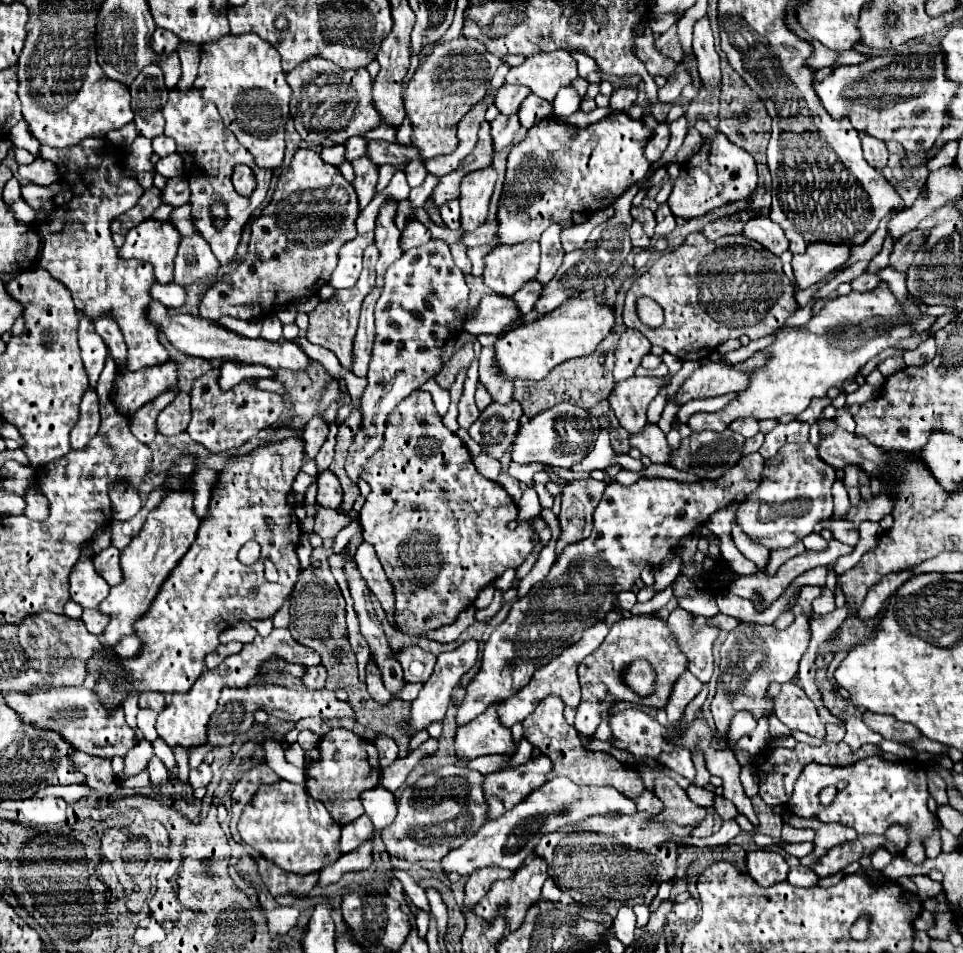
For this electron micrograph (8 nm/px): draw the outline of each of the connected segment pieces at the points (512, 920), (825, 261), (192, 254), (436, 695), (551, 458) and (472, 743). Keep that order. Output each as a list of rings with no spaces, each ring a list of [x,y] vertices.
[[[530,858],[516,870],[512,880],[498,880],[490,888],[488,896],[478,902],[474,908],[474,914],[478,914],[484,920],[490,920],[496,916],[496,908],[500,904],[506,904],[506,920],[508,920],[508,930],[516,930],[520,922],[524,920],[524,914],[528,906],[540,900],[542,884],[548,878],[546,872],[546,860],[544,858]]]
[[[812,242],[808,244],[804,254],[792,256],[794,276],[800,288],[808,288],[822,280],[828,272],[842,266],[848,258],[848,244],[828,244],[828,242]]]
[[[194,234],[190,238],[182,238],[178,256],[174,260],[174,284],[190,286],[196,280],[216,274],[220,264],[212,254],[208,242]]]
[[[466,640],[462,646],[450,650],[450,652],[442,652],[438,656],[438,662],[436,662],[436,670],[432,674],[432,678],[424,684],[422,692],[418,694],[418,698],[412,702],[412,714],[410,714],[410,720],[408,724],[402,724],[402,732],[418,732],[418,730],[424,730],[428,728],[432,722],[438,722],[444,718],[446,714],[446,708],[450,704],[450,694],[452,690],[460,684],[460,678],[476,664],[478,660],[478,642],[476,640]]]
[[[558,404],[538,416],[522,422],[520,438],[512,444],[512,460],[518,464],[528,462],[542,462],[548,466],[572,466],[580,462],[586,452],[582,454],[566,454],[562,448],[562,436],[556,430],[558,422],[564,422],[564,416],[574,410],[570,404]]]
[[[492,702],[486,708],[486,712],[458,728],[456,732],[458,758],[476,758],[484,754],[512,756],[516,752],[516,742],[512,740],[510,728],[506,728],[498,718],[500,704],[502,702]]]

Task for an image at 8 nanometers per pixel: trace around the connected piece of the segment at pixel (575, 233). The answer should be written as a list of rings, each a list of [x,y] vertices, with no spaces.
[[[597,213],[589,214],[587,220],[582,224],[574,224],[570,228],[564,228],[562,230],[562,246],[566,252],[572,252],[576,248],[582,248],[590,236],[590,230],[593,230],[597,225],[598,221],[605,221],[606,216],[602,218],[598,217]]]

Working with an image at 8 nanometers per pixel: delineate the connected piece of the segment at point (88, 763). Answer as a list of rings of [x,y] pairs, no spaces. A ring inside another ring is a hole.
[[[76,752],[72,756],[72,762],[76,762],[76,766],[82,774],[86,774],[84,784],[90,784],[90,786],[94,784],[94,790],[100,796],[110,796],[116,792],[118,784],[116,784],[108,758],[96,758],[96,756],[88,756],[84,752]]]

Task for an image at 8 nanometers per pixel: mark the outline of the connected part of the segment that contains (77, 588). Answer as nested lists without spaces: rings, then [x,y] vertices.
[[[78,562],[70,574],[70,596],[80,602],[82,608],[98,608],[98,604],[108,596],[110,586],[100,578],[90,562]]]

